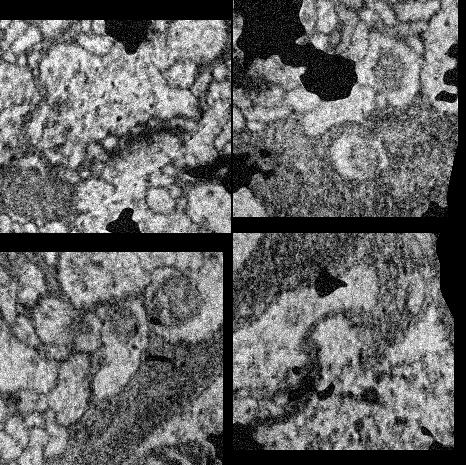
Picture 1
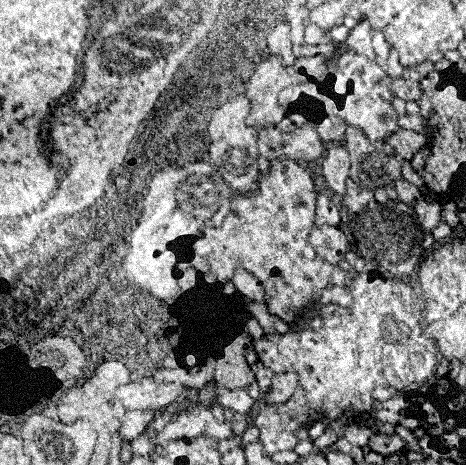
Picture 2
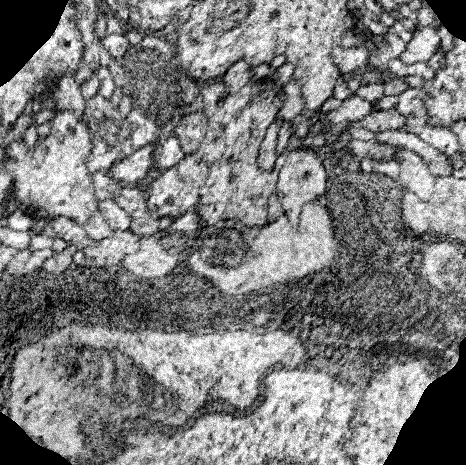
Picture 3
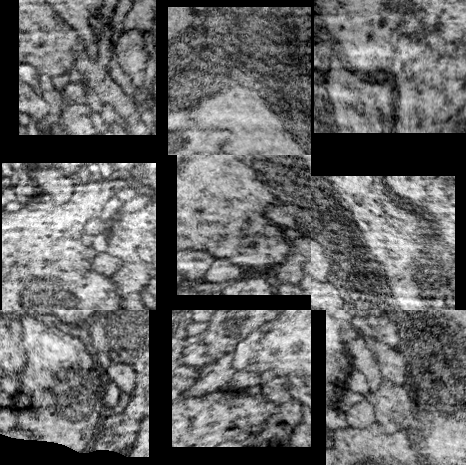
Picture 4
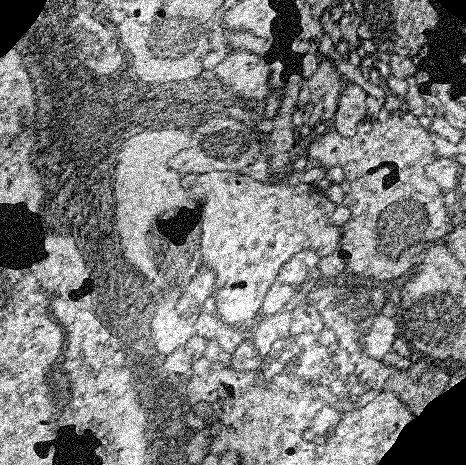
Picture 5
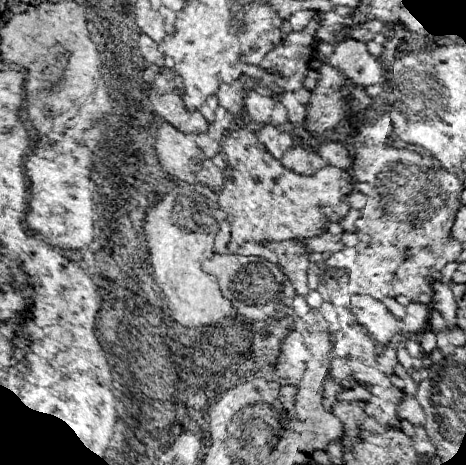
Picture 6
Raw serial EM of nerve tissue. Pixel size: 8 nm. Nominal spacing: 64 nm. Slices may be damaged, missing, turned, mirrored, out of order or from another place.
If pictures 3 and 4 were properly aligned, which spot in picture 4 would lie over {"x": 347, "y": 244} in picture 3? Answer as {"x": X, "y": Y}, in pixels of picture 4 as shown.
{"x": 228, "y": 77}

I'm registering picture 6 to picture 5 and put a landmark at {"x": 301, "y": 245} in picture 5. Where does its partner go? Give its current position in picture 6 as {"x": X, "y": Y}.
{"x": 308, "y": 182}

